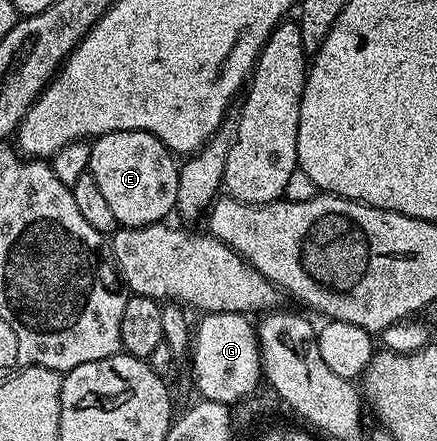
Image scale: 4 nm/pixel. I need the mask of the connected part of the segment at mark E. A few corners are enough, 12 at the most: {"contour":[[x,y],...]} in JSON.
{"contour":[[115,130],[89,172],[118,225],[174,215],[179,164],[159,138]]}

